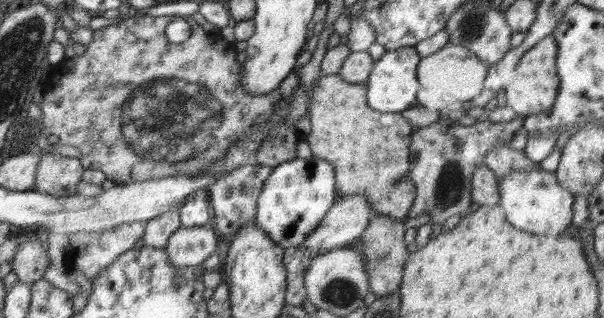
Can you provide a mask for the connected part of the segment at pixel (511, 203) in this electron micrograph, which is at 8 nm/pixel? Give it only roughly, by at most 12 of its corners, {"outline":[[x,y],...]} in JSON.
{"outline":[[555,171],[499,178],[498,205],[516,228],[556,238],[575,197]]}

